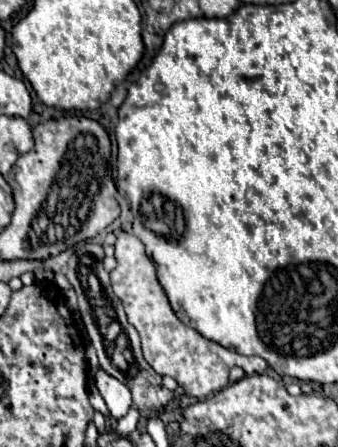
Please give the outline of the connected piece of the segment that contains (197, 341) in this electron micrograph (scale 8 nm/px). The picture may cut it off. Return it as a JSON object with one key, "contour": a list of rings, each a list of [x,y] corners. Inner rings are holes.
{"contour":[[[131,233],[117,235],[115,259],[117,259],[117,267],[109,273],[111,287],[113,287],[113,293],[117,295],[117,299],[121,299],[121,303],[125,307],[129,323],[141,335],[145,361],[159,375],[173,377],[185,389],[185,395],[205,399],[207,395],[227,387],[229,371],[235,365],[239,365],[247,375],[265,373],[267,363],[261,357],[243,357],[237,351],[225,349],[219,343],[213,343],[213,341],[201,337],[197,331],[183,325],[175,317],[169,301],[167,301],[167,295],[157,281],[155,265],[145,255],[145,247],[135,235],[131,235]]]}

